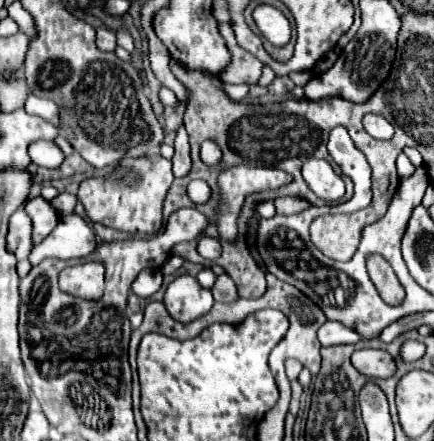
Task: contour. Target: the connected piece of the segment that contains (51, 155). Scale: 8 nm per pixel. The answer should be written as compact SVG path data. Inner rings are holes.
M34 141L34 143L30 143L28 155L32 157L34 165L48 167L48 169L56 169L64 161L62 151L52 141Z

